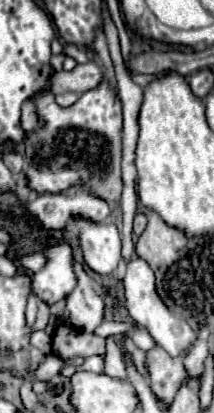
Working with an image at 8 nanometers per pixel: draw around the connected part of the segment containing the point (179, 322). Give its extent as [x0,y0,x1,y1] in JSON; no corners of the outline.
[124,256,196,356]

